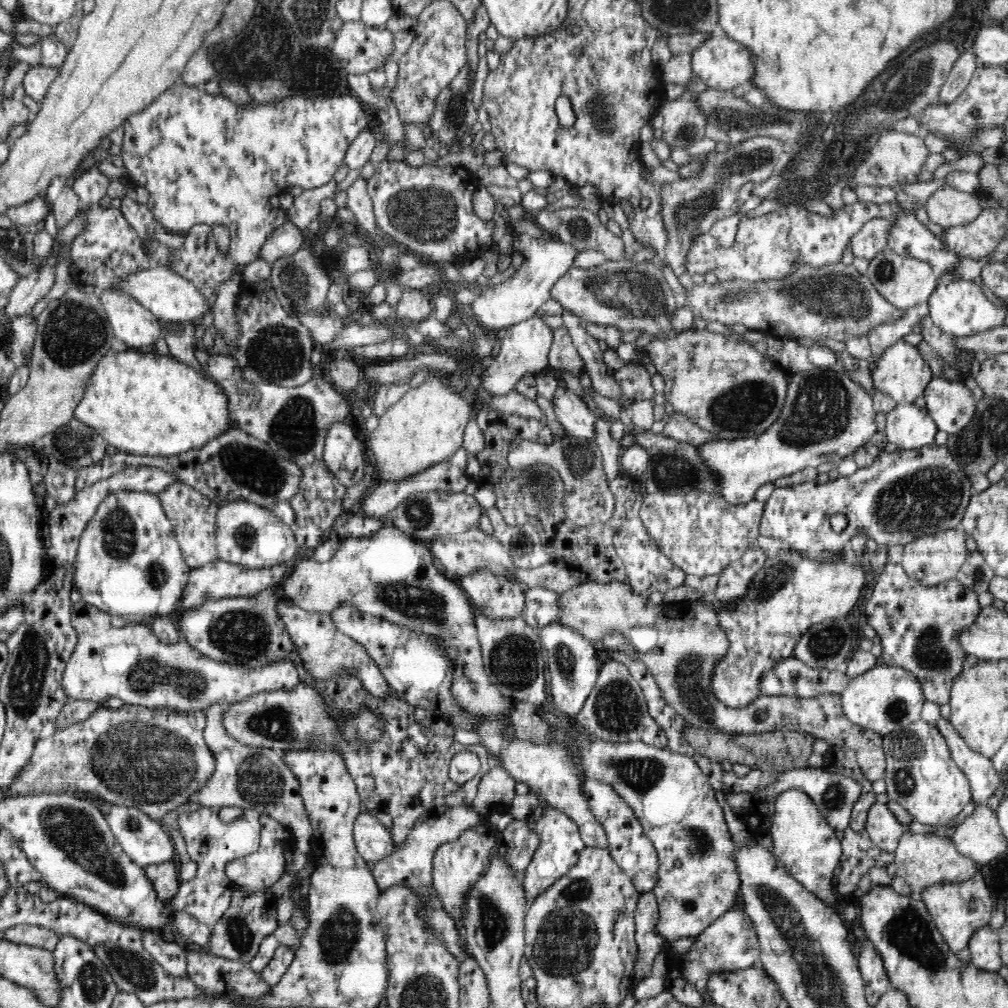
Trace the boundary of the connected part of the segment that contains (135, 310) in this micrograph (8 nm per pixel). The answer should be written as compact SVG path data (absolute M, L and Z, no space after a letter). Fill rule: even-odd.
M101 289L98 297L108 311L110 326L118 340L132 349L152 350L162 336L160 319L155 314L121 290Z

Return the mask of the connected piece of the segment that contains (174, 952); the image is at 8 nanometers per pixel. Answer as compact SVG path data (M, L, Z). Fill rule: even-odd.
M144 930L142 945L168 975L174 978L188 976L186 950L168 939L164 933Z

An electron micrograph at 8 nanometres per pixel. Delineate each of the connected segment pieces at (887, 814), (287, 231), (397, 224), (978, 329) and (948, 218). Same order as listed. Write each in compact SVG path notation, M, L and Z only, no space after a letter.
M876 802L870 806L865 828L876 846L895 852L903 833L902 824L885 804Z
M287 221L266 239L258 256L268 264L272 264L275 260L290 256L300 250L302 242L304 242L303 232L292 222Z
M384 159L378 165L375 165L375 167L375 173L367 180L367 189L368 193L370 193L370 198L372 198L373 211L377 224L382 227L383 232L388 236L391 236L394 240L400 242L400 244L405 244L410 250L414 251L413 254L416 254L421 258L426 258L423 260L424 264L434 263L443 265L443 263L446 262L465 262L469 258L479 256L483 246L485 250L488 246L492 245L492 234L495 225L492 222L486 223L482 221L482 219L480 219L480 217L475 213L473 203L471 202L474 191L476 191L480 185L474 178L470 181L468 181L468 179L462 180L458 174L453 172L452 169L454 167L451 166L449 166L448 169L426 164L420 167L412 167L403 160Z
M959 280L937 283L926 303L934 325L942 332L954 334L957 337L970 336L1002 326L1006 316L1002 302L993 299L978 281Z
M947 186L934 191L924 207L930 222L946 229L970 225L983 212L978 192L968 193Z

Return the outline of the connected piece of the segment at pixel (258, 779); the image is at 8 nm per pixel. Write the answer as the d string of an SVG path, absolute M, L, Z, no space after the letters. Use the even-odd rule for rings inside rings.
M217 703L205 711L203 735L212 751L215 767L205 785L194 791L185 802L198 802L201 807L238 806L243 810L252 809L260 815L265 814L282 823L294 835L295 848L304 854L311 851L313 834L298 778L283 762L282 753L269 748L256 748L239 744L221 726L221 716L228 705Z

